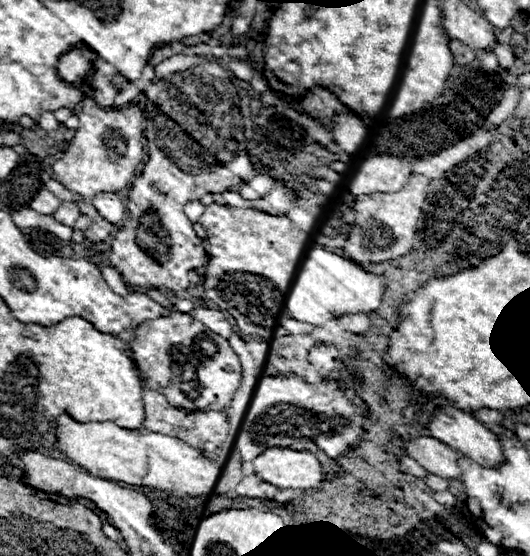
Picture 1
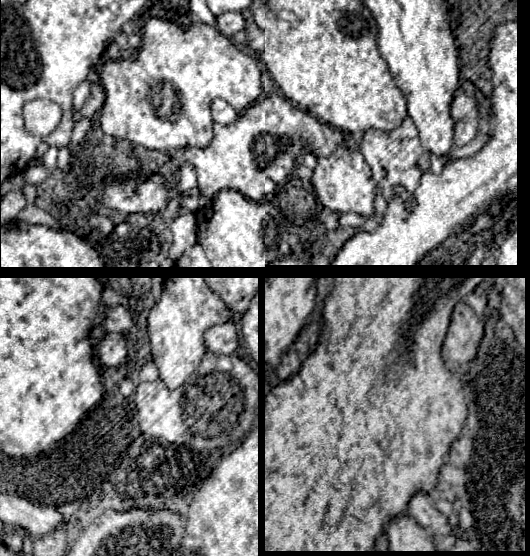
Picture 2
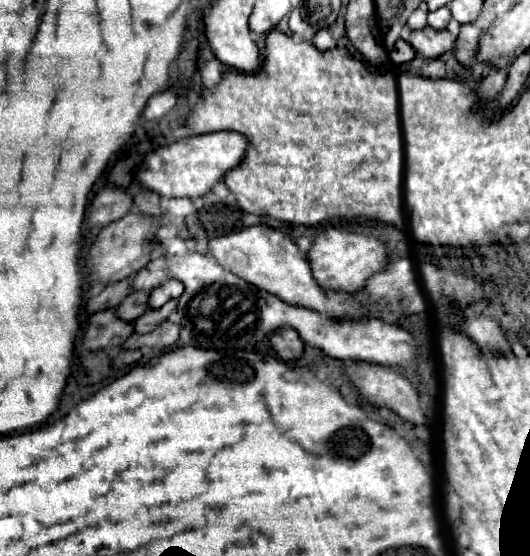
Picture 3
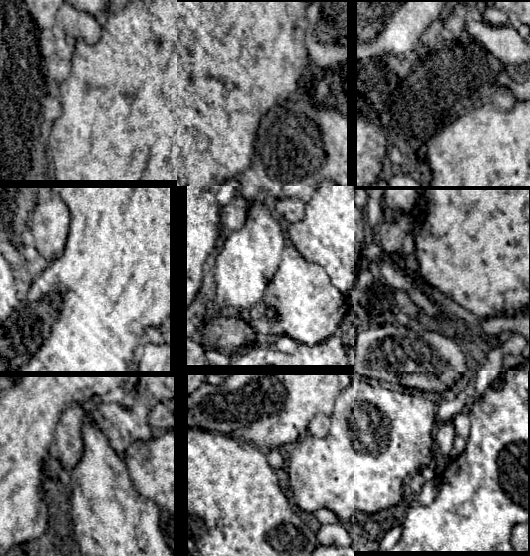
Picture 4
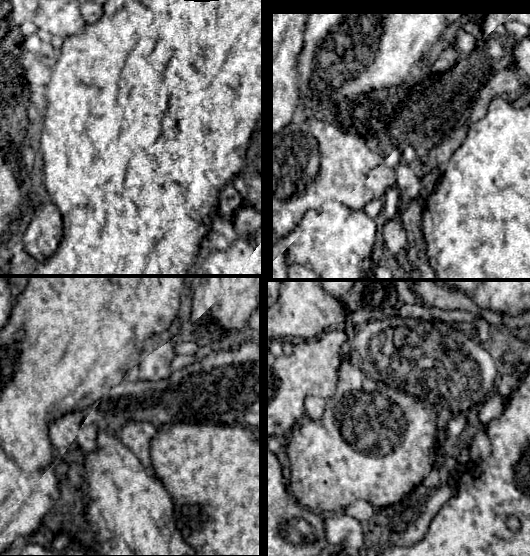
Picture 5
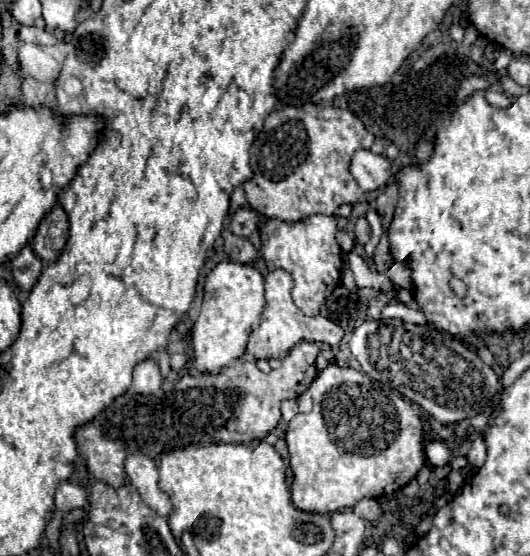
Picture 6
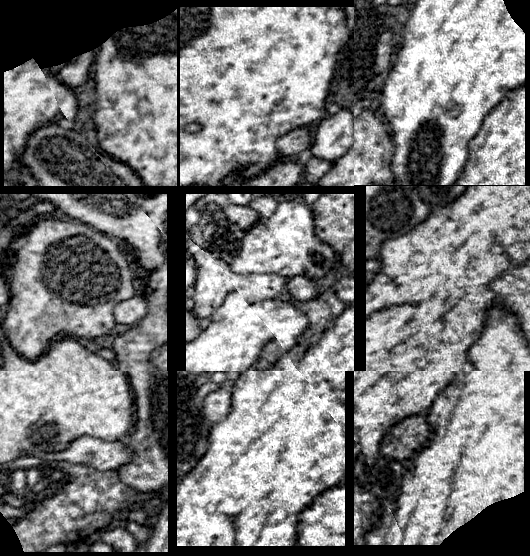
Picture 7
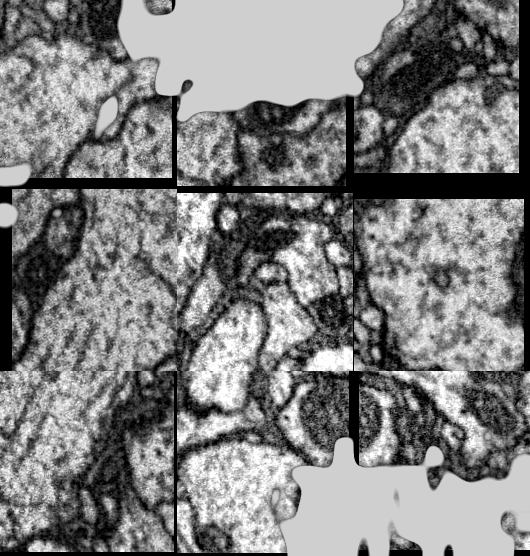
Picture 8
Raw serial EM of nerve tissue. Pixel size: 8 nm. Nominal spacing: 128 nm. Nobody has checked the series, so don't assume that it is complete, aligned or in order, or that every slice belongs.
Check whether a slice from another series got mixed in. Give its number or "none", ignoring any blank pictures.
3

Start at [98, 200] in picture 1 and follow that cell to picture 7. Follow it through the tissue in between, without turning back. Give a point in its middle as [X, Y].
[128, 311]

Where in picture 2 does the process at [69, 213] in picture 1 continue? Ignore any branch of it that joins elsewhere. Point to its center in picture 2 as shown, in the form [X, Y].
[227, 23]

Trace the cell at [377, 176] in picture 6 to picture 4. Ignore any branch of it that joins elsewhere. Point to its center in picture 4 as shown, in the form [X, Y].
[399, 194]

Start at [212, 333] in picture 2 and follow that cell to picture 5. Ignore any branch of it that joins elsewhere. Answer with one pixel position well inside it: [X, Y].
[247, 220]

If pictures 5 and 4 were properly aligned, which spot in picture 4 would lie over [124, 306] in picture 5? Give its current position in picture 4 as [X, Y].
[132, 300]

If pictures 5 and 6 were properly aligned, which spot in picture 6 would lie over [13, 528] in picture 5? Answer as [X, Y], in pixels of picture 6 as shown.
[5, 546]

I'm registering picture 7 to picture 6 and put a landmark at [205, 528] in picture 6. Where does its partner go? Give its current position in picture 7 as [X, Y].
[51, 442]

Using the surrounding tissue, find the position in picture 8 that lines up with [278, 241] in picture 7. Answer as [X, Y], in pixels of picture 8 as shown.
[311, 262]

